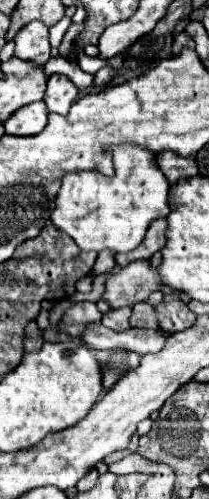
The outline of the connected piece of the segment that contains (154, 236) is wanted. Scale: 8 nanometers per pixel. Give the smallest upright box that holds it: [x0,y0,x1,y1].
[117,218,167,266]

